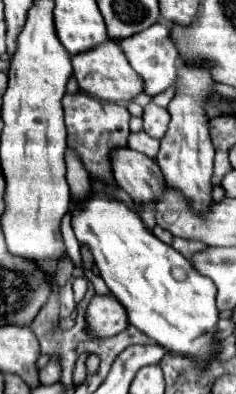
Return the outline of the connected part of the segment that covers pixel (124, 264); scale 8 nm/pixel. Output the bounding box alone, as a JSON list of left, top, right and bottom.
[70,192,218,364]

